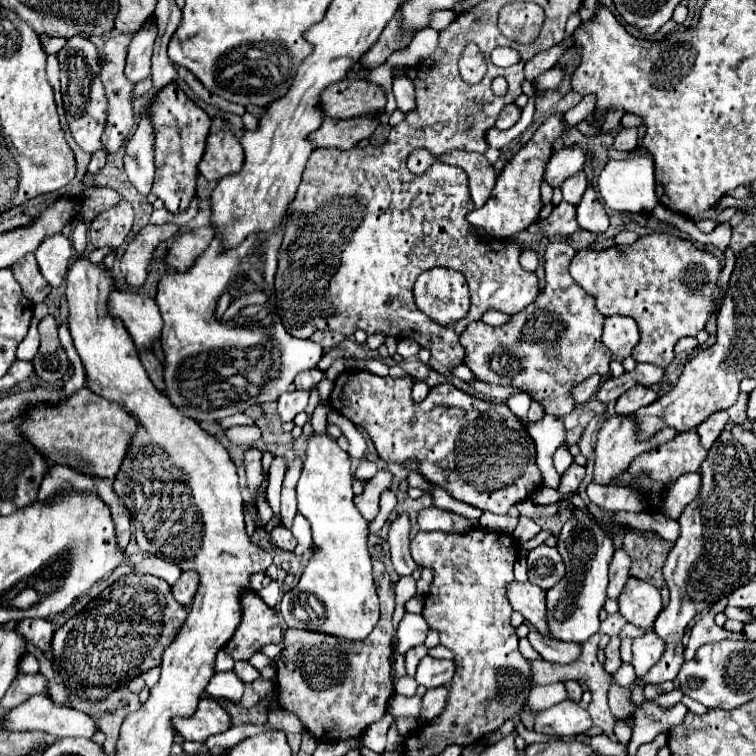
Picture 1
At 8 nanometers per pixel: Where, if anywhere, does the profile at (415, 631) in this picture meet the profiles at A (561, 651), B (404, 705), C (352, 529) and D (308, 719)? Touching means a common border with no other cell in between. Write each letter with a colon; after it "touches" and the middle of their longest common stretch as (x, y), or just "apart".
A: apart
B: apart
C: apart
D: touches (393, 639)

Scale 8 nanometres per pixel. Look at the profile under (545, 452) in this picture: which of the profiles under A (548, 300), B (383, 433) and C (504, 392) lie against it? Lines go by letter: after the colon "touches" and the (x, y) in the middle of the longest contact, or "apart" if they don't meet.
A: touches (552, 414)
B: touches (535, 452)
C: apart

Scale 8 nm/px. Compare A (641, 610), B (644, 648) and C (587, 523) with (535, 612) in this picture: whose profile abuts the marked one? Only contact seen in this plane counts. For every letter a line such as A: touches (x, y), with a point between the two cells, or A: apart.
A: apart
B: apart
C: touches (546, 612)

